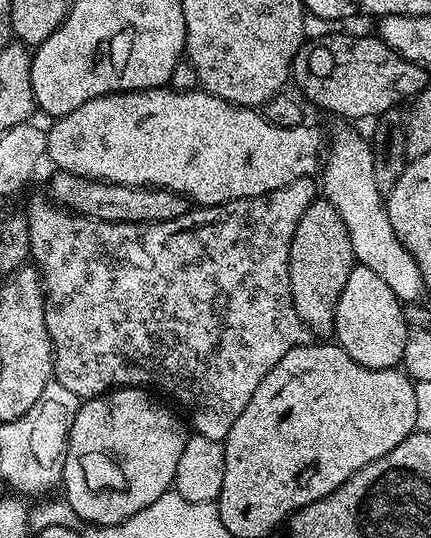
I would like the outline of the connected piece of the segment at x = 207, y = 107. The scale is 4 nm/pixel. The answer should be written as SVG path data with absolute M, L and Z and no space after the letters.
M169 86L153 87L147 91L118 91L114 95L101 95L95 99L84 101L80 109L55 118L46 131L46 155L55 164L57 170L76 173L80 177L97 179L99 183L115 183L125 187L161 187L163 191L174 191L177 195L185 195L191 204L199 207L215 207L221 203L231 203L237 199L251 199L272 193L276 189L284 189L284 185L292 185L292 181L308 179L319 174L324 163L324 139L314 127L301 125L294 128L280 128L265 118L262 113L248 107L238 107L235 103L224 101L220 97L210 95L207 91L175 91Z

